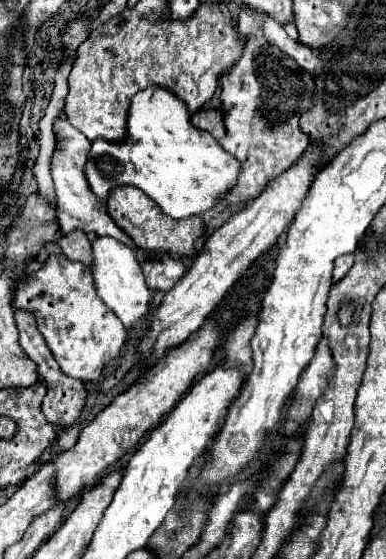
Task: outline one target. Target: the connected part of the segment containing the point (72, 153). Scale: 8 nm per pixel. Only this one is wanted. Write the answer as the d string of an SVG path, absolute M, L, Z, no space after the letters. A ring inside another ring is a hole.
M57 120L55 134L57 134L57 150L53 152L51 170L53 170L53 182L55 182L55 194L57 194L57 220L59 220L61 232L69 234L71 230L79 228L83 232L95 232L97 236L111 236L127 244L129 248L137 250L135 242L111 220L101 200L89 188L89 182L85 178L85 162L91 150L91 142L79 130L75 130L69 124L69 120Z

